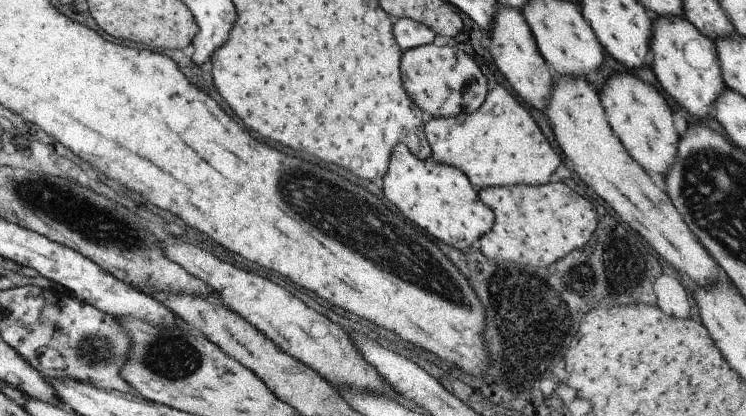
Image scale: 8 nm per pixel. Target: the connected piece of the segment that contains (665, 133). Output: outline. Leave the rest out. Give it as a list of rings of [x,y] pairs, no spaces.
[[[615,72],[607,78],[601,88],[601,106],[605,110],[609,128],[621,140],[623,148],[645,172],[665,174],[669,162],[673,162],[678,139],[671,124],[671,110],[663,96],[647,82],[635,78],[633,74]]]

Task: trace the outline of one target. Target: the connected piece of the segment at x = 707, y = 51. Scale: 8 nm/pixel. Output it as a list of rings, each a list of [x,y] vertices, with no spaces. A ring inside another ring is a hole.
[[[671,15],[652,16],[651,34],[648,42],[653,72],[661,88],[675,100],[685,112],[697,120],[710,112],[709,106],[725,88],[721,78],[719,60],[714,42],[701,34],[685,17]]]

